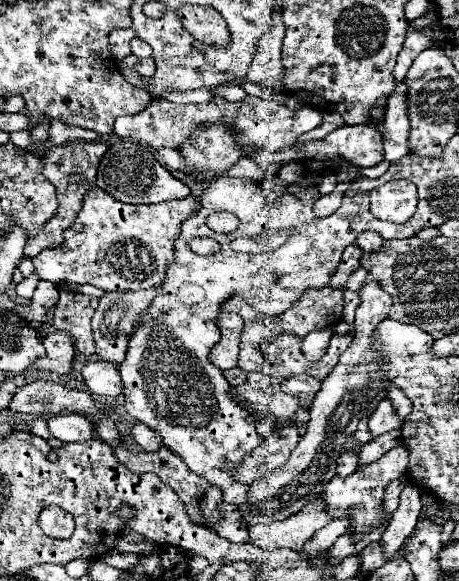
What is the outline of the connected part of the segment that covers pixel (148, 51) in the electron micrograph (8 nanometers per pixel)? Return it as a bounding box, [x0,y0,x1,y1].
[131,38,152,57]

